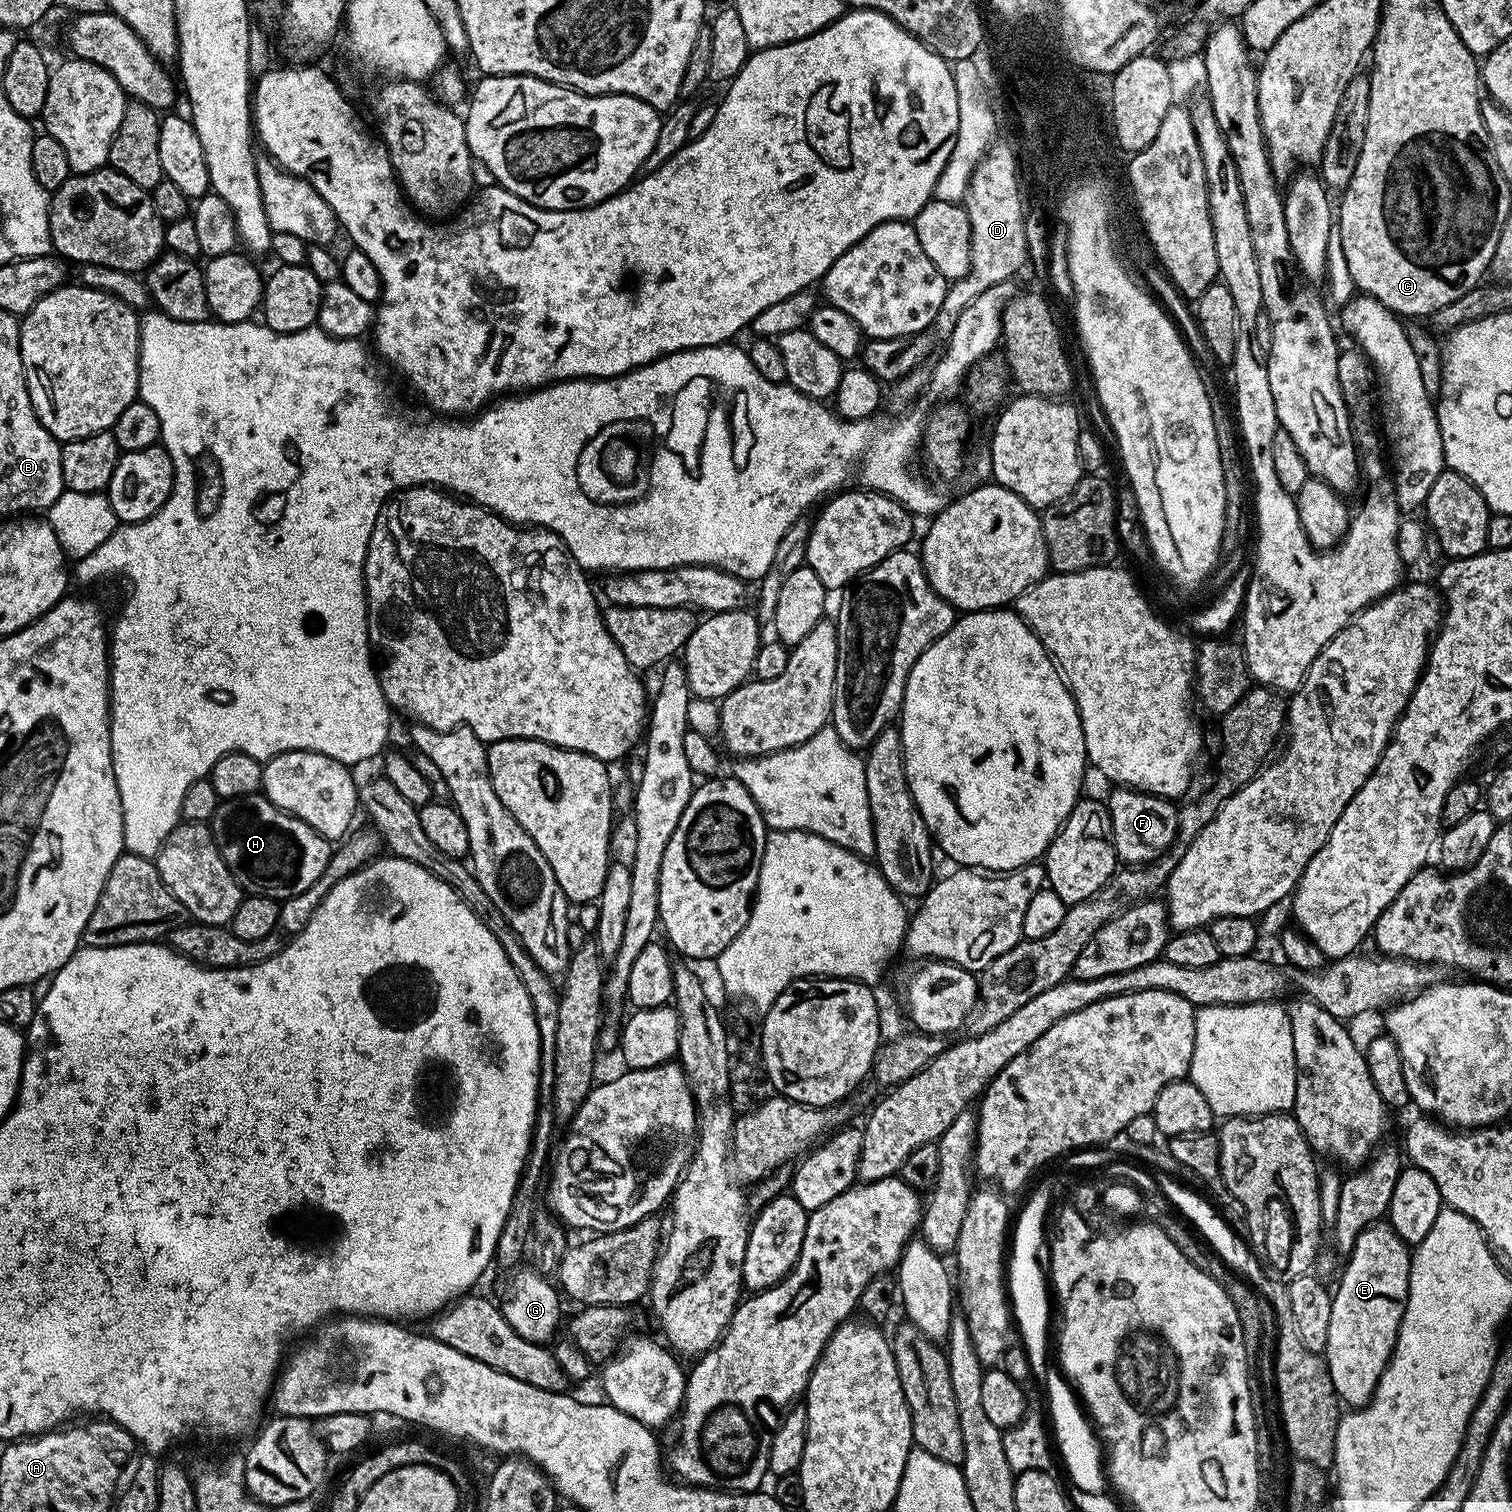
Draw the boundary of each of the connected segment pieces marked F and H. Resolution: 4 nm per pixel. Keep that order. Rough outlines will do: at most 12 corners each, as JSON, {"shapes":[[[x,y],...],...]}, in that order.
{"shapes":[[[1106,796],[1117,861],[1151,864],[1177,843],[1173,801]],[[263,794],[221,802],[210,827],[249,896],[310,890],[328,839]]]}

